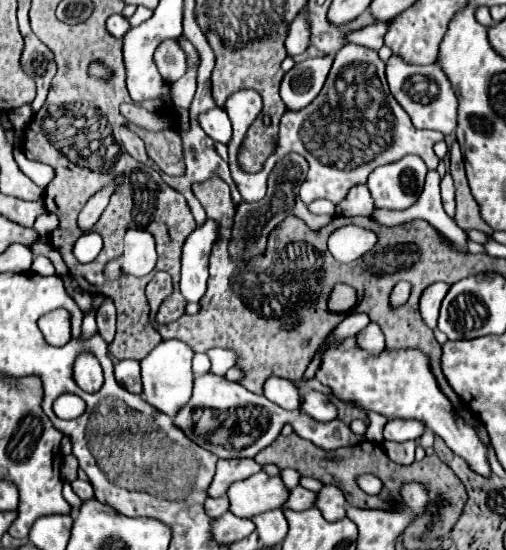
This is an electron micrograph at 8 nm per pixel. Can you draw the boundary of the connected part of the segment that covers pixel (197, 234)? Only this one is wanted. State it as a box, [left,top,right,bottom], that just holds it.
[180,219,218,303]

